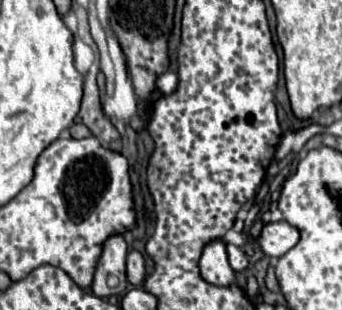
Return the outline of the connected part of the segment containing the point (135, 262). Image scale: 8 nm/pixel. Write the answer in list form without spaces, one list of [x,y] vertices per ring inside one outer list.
[[[131,250],[127,254],[127,280],[133,286],[141,286],[145,280],[145,260],[137,250]]]

